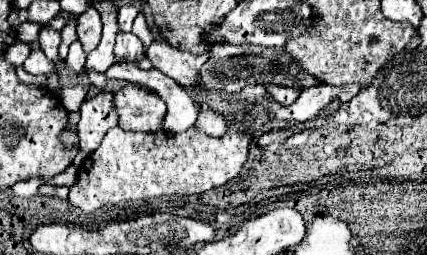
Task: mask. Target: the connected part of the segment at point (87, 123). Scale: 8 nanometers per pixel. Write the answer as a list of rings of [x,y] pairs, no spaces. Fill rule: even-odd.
[[[97,92],[97,96],[87,98],[81,106],[79,120],[79,142],[85,154],[91,154],[99,148],[103,136],[109,128],[117,126],[117,112],[113,106],[113,92]]]

